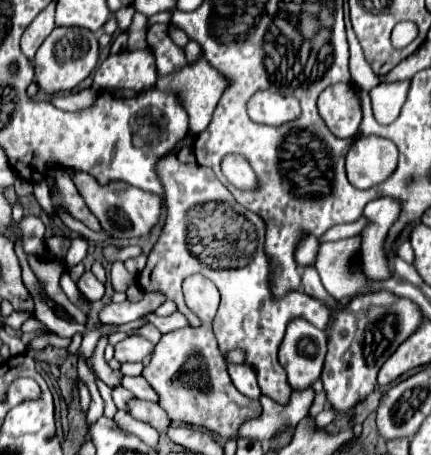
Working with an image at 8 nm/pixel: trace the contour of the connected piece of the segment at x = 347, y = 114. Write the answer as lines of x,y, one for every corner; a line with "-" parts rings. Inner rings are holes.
348,83
332,85
322,91
318,111
330,131
338,137
354,137
360,125
360,103
356,89

